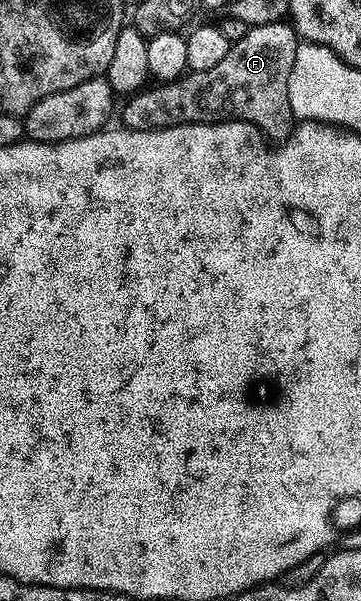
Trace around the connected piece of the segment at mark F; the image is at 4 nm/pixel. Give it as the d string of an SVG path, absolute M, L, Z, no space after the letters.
M284 20L282 22L274 22L273 24L261 24L260 26L252 26L245 32L241 40L232 42L228 54L221 59L215 67L209 68L205 72L191 72L179 79L178 82L171 82L168 84L158 85L155 89L144 89L136 95L132 95L126 102L124 108L122 105L121 114L123 110L122 125L128 130L164 130L165 128L173 128L174 126L184 126L185 124L205 124L210 122L247 122L250 126L256 126L263 135L268 139L286 140L290 138L292 130L297 125L297 119L294 112L289 108L289 72L293 72L293 60L297 57L297 48L300 44L300 37L295 32L295 27L291 25L290 21Z

